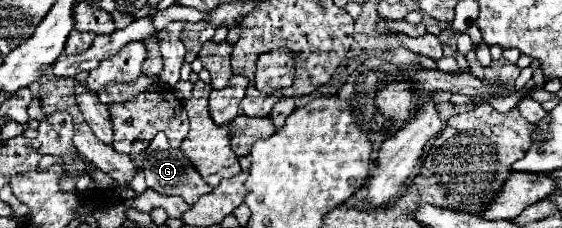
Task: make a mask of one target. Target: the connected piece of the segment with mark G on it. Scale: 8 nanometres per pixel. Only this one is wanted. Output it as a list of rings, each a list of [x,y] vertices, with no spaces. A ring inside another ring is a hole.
[[[158,132],[154,136],[154,140],[150,142],[150,146],[144,150],[142,156],[142,172],[146,174],[146,182],[150,188],[154,188],[160,194],[168,194],[168,196],[180,196],[184,198],[184,202],[188,204],[196,204],[196,200],[208,192],[212,192],[212,188],[202,180],[200,172],[184,158],[180,148],[172,148],[170,142],[166,140],[164,132]]]

